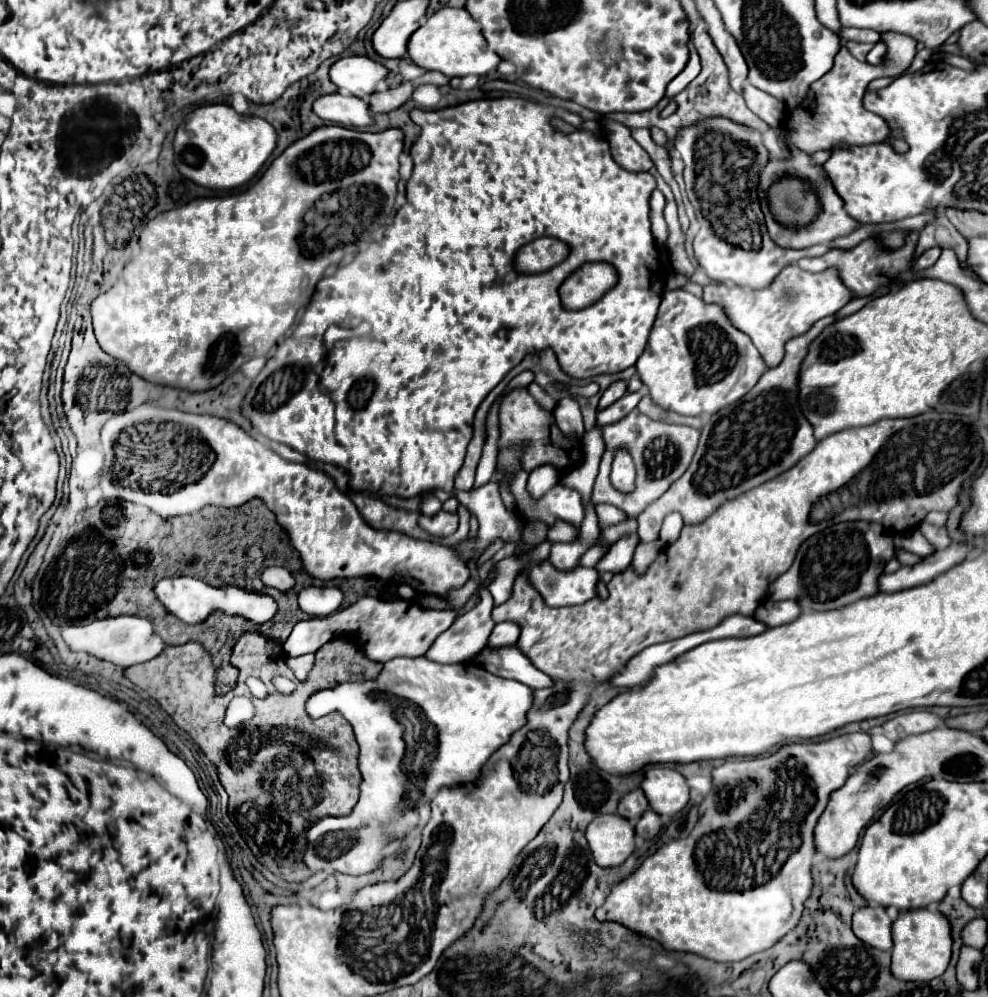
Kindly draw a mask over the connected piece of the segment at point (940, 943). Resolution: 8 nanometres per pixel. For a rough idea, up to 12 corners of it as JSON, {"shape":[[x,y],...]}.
{"shape":[[902,911],[890,971],[900,981],[940,977],[952,955],[948,919]]}

